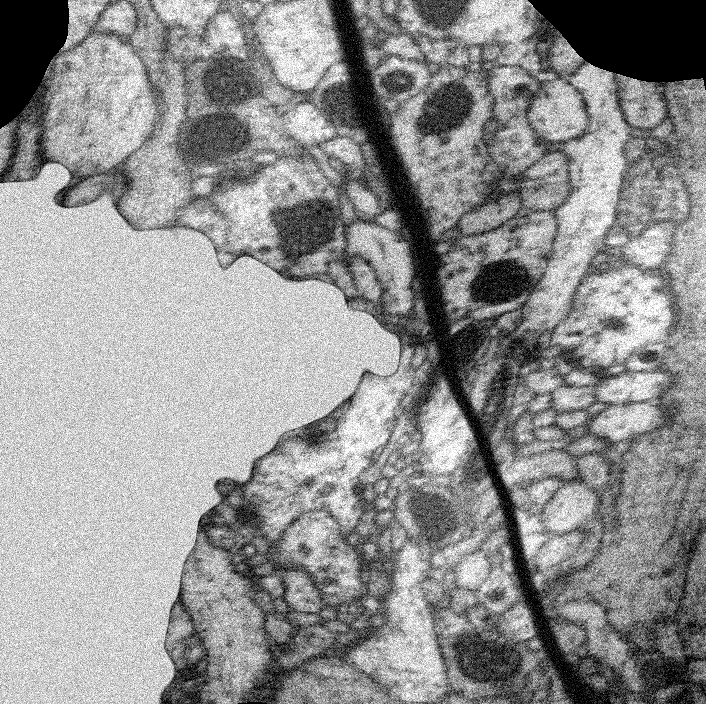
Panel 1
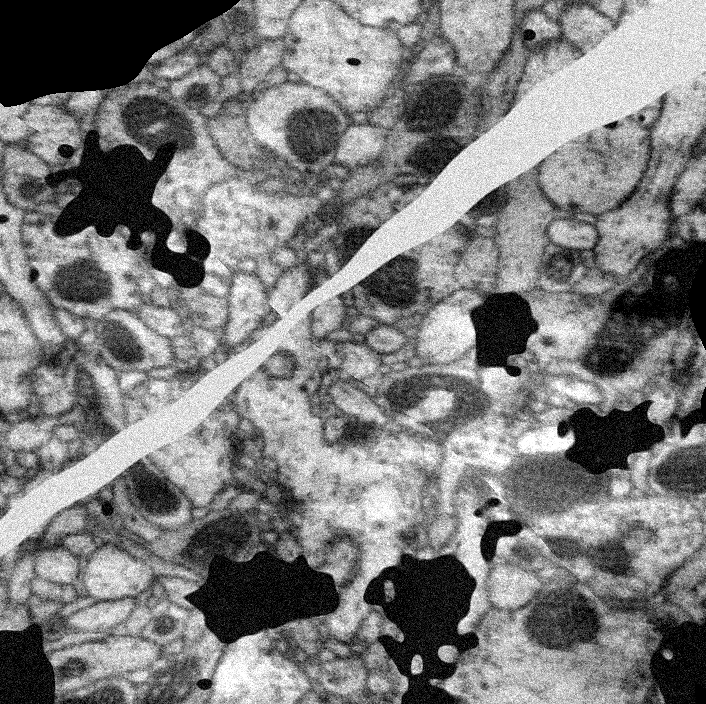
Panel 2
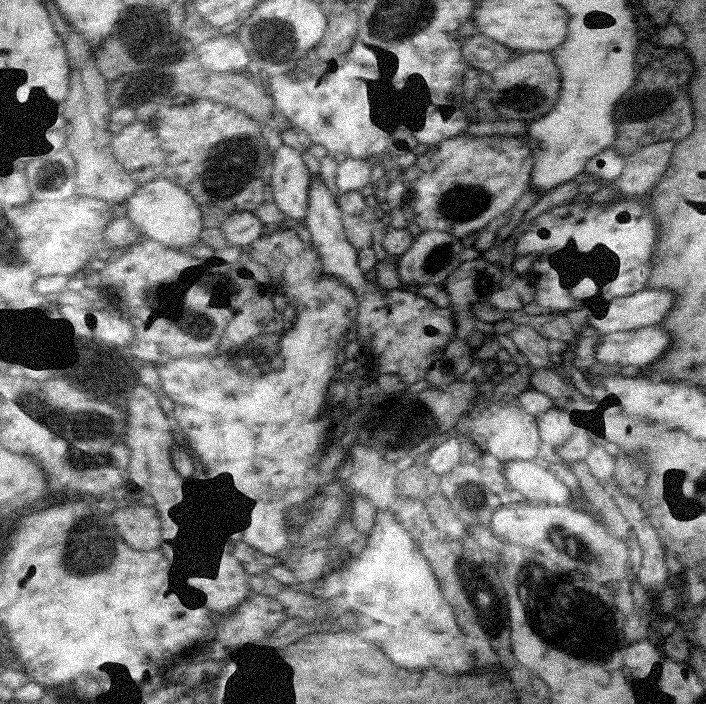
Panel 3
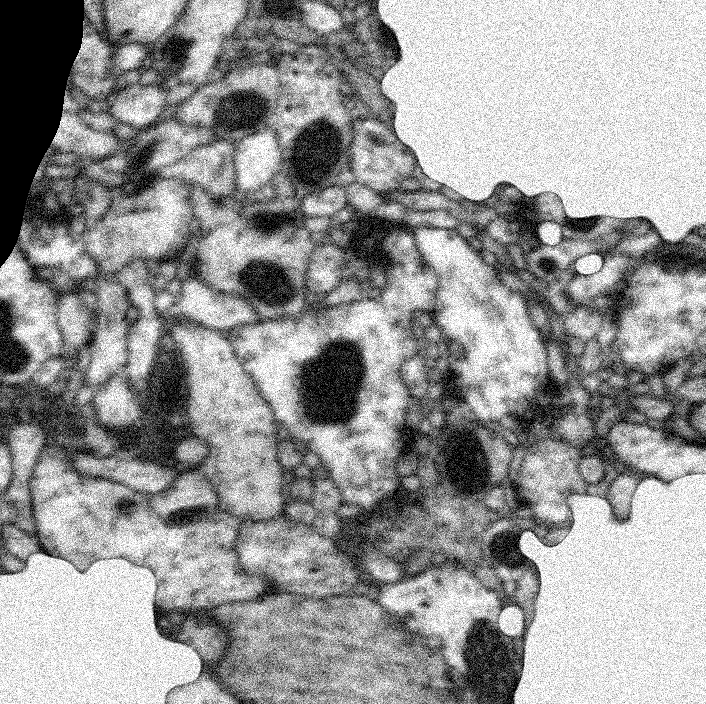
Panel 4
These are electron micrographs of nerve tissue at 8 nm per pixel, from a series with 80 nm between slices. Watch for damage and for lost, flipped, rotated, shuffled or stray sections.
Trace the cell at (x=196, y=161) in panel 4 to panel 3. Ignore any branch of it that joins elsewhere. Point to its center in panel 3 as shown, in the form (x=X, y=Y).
(x=101, y=178)

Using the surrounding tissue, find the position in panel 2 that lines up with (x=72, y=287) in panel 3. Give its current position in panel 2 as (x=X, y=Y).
(x=556, y=397)

